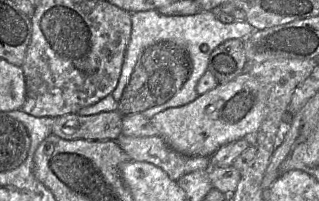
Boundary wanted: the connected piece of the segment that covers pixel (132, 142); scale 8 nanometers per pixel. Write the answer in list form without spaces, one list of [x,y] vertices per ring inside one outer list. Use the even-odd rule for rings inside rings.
[[[122,134],[115,140],[120,148],[135,162],[151,163],[177,181],[195,171],[209,171],[210,157],[190,157],[170,148],[160,136],[130,137]]]

